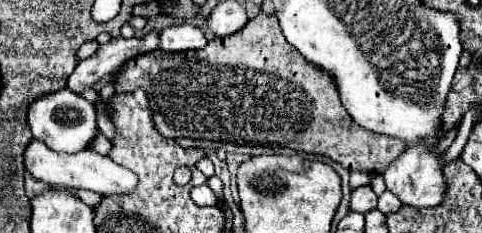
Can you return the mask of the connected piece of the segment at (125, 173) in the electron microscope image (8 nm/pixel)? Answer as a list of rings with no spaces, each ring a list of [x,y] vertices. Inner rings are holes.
[[[32,138],[30,144],[26,146],[24,152],[24,166],[26,170],[36,178],[46,184],[62,184],[70,188],[84,188],[98,192],[102,196],[118,196],[118,194],[128,194],[136,186],[136,174],[122,168],[120,164],[112,162],[108,156],[102,156],[94,150],[82,150],[76,154],[64,154],[50,150],[44,142]]]

